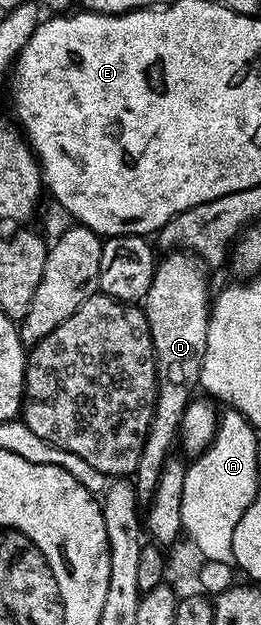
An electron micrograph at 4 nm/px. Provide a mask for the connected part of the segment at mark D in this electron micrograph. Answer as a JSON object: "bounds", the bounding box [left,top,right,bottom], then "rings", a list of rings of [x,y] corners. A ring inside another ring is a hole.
{"bounds":[132,250,212,502],"rings":[[[170,250],[163,256],[166,257],[163,260],[161,257],[155,263],[152,286],[148,286],[144,301],[156,358],[156,406],[152,414],[152,426],[148,426],[148,438],[144,438],[144,450],[140,450],[140,462],[136,462],[132,477],[133,486],[142,502],[152,498],[156,482],[160,482],[160,470],[164,470],[164,462],[172,454],[179,439],[185,408],[199,391],[212,307],[212,292],[206,289],[208,272],[198,257],[181,250]]]}

